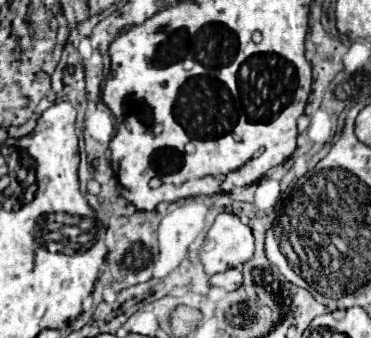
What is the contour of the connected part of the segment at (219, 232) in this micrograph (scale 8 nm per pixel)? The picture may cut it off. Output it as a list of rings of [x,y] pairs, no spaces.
[[[218,214],[212,224],[204,246],[200,250],[200,260],[208,276],[226,272],[250,260],[254,254],[252,230],[240,222],[236,214]]]

